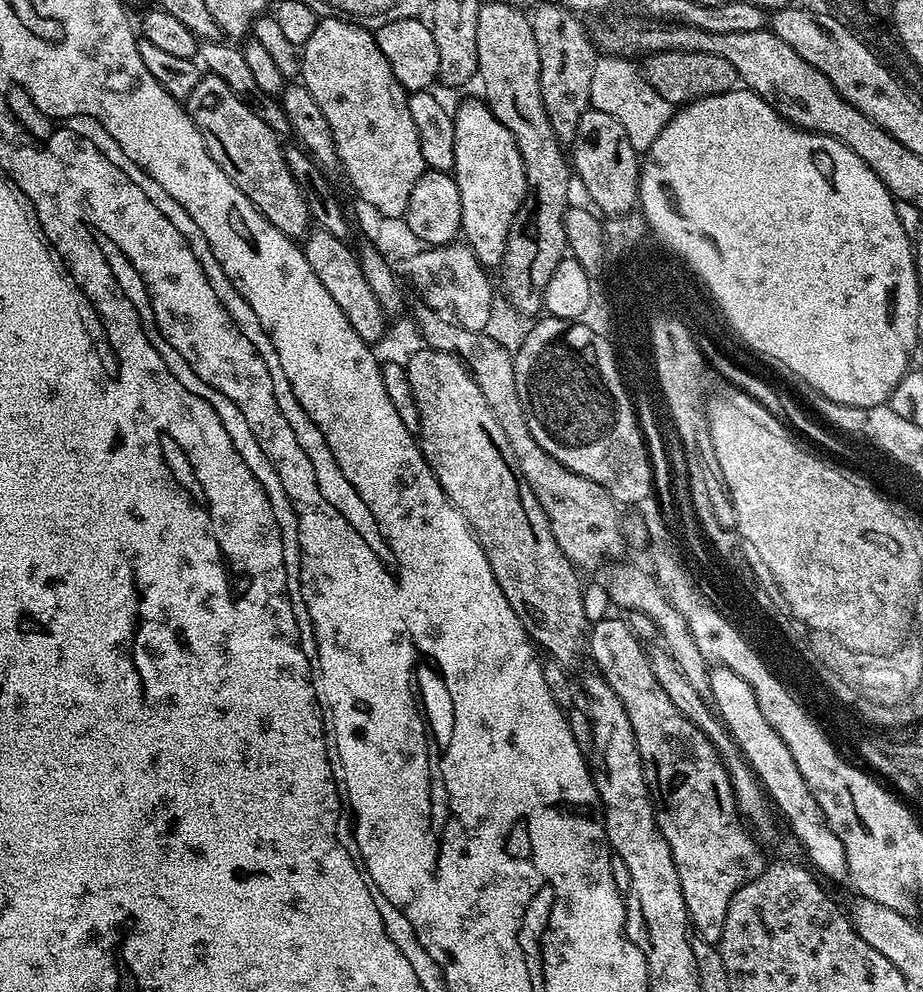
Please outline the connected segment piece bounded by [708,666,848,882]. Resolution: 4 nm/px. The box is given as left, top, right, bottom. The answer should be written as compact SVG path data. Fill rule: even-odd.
M713 667L708 676L710 700L714 705L716 716L732 736L732 741L739 748L740 755L748 761L748 767L752 769L756 779L759 780L760 787L767 792L775 811L783 819L784 816L788 819L788 824L792 827L797 842L804 847L804 852L808 855L807 863L825 881L847 881L846 850L842 846L838 834L834 834L830 830L810 786L806 786L806 778L802 778L802 774L798 772L798 765L794 763L794 756L790 754L786 742L782 742L782 738L778 738L773 726L762 714L752 687L730 668Z

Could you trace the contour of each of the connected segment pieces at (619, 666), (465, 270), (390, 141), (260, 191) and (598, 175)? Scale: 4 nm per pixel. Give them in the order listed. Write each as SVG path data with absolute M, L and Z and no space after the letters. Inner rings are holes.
M627 619L600 620L595 624L596 621L587 633L586 648L589 653L592 651L595 671L618 694L630 716L630 726L634 726L638 754L642 754L646 782L656 808L656 825L670 846L691 927L706 943L719 945L730 898L766 867L761 845L740 815L728 771L716 748L658 686L645 645L632 635Z
M454 242L447 246L432 246L406 258L401 266L427 299L424 300L425 307L434 310L443 321L475 332L486 330L494 309L492 286L488 280L489 273L468 245Z
M335 14L317 19L310 42L302 45L300 71L305 88L314 94L314 102L330 124L336 152L342 172L348 175L352 188L359 199L370 203L379 215L403 217L410 206L410 190L414 182L425 172L422 147L419 146L418 131L410 118L409 93L394 78L386 54L378 50L375 35L369 29ZM342 52L358 52L362 56L362 74L366 74L366 104L356 108L348 100L346 90L346 64Z
M213 74L201 75L198 86L194 86L187 98L186 107L194 126L198 126L206 142L210 158L222 166L238 190L242 190L242 194L246 194L252 205L275 228L282 230L282 234L303 237L310 228L306 198L298 182L294 182L294 174L290 174L278 133L262 122L222 78Z
M589 107L578 122L575 140L571 141L570 164L575 175L586 182L592 203L597 209L600 207L608 216L628 216L633 197L640 190L642 160L630 144L618 118Z

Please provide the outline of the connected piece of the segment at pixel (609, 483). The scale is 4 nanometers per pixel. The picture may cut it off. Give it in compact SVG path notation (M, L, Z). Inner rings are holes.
M545 315L543 319L544 320L537 319L535 321L537 324L534 326L532 324L531 327L527 329L527 335L524 341L520 348L514 352L518 398L522 398L522 410L526 414L526 422L530 426L530 434L534 434L534 442L538 442L538 446L542 446L542 450L546 450L546 454L550 454L558 463L569 468L574 474L578 474L590 482L598 482L598 486L605 488L606 491L612 495L612 499L616 501L617 505L643 505L646 496L652 492L653 462L649 456L645 436L640 432L640 422L636 414L633 398L630 395L629 389L626 387L626 380L622 375L622 368L618 363L617 353L607 340L604 340L593 332L593 330L588 329L584 323L563 320L557 316L549 315Z

